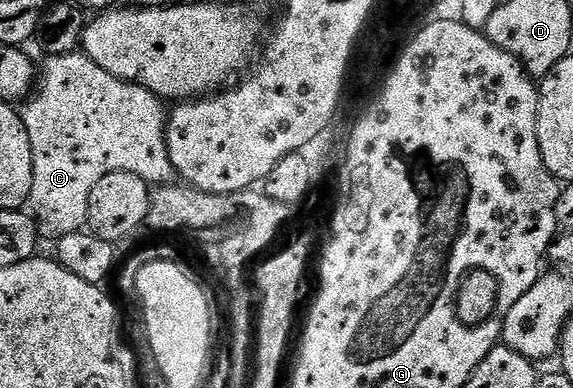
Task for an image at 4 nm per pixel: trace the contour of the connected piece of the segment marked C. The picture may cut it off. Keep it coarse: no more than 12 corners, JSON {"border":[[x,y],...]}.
{"border":[[48,56],[21,116],[40,238],[105,175],[177,174],[158,95]]}

